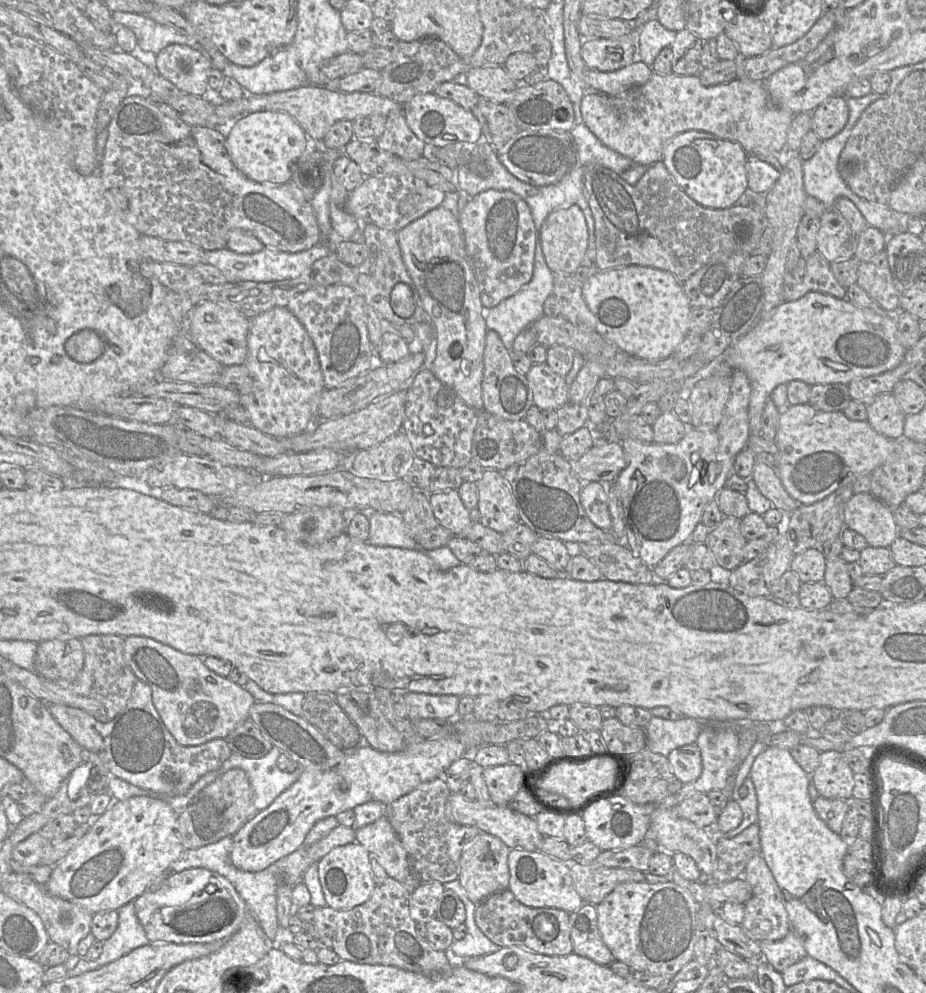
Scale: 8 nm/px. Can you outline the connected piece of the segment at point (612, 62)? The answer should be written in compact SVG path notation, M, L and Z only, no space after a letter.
M635 36L618 39L583 39L582 59L588 69L612 72L628 66L636 59Z

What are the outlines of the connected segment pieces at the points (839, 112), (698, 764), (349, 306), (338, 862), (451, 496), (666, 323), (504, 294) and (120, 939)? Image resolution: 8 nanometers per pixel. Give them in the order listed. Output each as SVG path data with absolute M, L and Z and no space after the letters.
M833 96L812 112L812 131L827 140L842 131L849 118L849 106L844 96Z
M688 744L674 749L667 757L673 774L683 784L697 780L703 769L702 758L696 744Z
M339 284L310 288L297 294L287 305L288 310L304 326L315 345L325 389L340 387L369 371L375 364L380 364L369 340L366 305L366 299L360 293L349 286Z
M359 843L334 848L318 862L318 876L328 907L351 910L367 902L376 888L371 868L371 854Z
M446 489L434 492L429 494L428 499L438 522L447 529L453 537L463 537L466 533L466 528L473 522L469 516L470 510L464 506L458 491L456 489Z
M639 265L597 271L583 283L583 297L596 319L596 331L641 359L673 356L689 333L692 307L682 283L670 272Z
M488 190L470 199L458 216L466 250L485 309L491 309L527 285L533 276L536 228L528 204L512 191Z
M133 901L125 904L117 911L117 928L111 937L104 941L101 955L96 960L80 958L76 966L69 971L70 977L101 968L132 950L150 943L142 924L137 918Z

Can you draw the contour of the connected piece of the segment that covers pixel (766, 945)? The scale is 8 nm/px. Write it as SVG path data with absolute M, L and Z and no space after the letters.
M792 930L781 940L763 941L759 945L765 962L780 973L807 955L802 939Z

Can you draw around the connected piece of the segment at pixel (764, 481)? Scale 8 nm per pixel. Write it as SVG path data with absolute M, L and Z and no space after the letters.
M757 460L751 478L761 494L771 501L773 507L785 514L792 513L800 505L788 494L776 470L770 465Z

